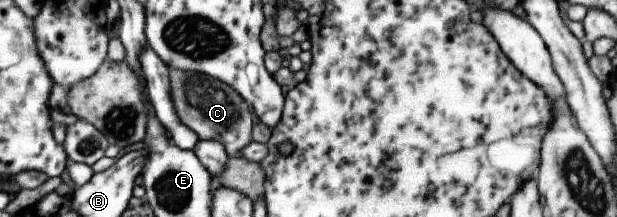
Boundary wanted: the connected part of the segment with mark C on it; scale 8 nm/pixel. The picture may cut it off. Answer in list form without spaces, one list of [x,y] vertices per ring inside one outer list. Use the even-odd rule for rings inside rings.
[[[168,67],[168,84],[170,84],[170,100],[180,124],[192,130],[199,140],[220,142],[227,157],[240,156],[240,150],[251,141],[252,114],[248,104],[227,84],[206,74],[182,72]]]

